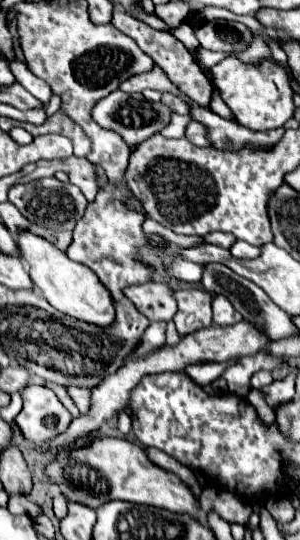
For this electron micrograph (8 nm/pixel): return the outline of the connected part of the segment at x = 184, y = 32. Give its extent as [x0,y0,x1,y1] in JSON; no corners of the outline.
[171,22,199,51]

